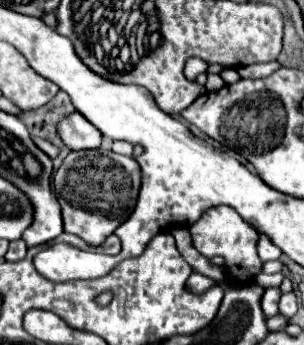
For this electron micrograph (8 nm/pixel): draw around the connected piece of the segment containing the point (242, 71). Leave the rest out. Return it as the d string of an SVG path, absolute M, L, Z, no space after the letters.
M268 62L268 64L253 64L248 66L238 67L238 74L240 78L266 78L270 76L274 70L278 70L280 64L278 62Z

